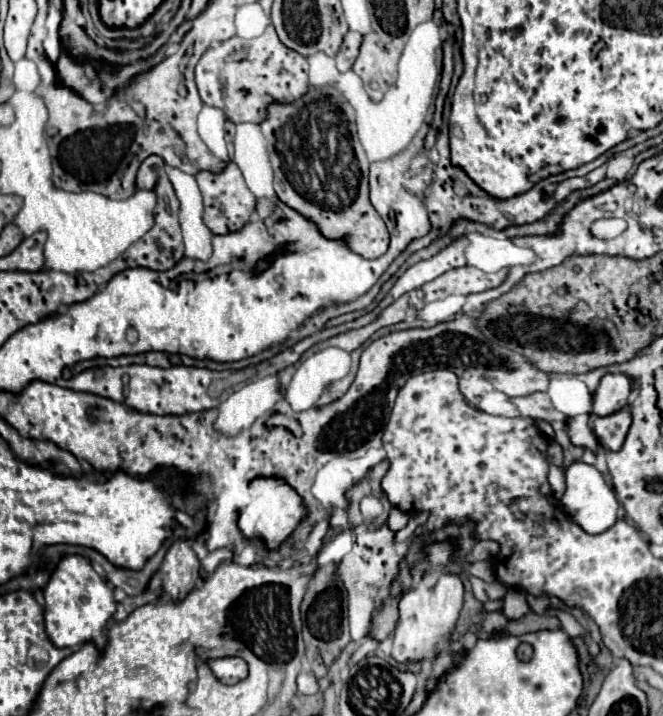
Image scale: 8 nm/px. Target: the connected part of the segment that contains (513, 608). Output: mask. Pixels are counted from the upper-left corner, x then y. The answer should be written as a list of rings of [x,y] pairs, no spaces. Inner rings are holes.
[[[508,589],[508,595],[504,597],[502,613],[506,617],[524,617],[524,615],[528,615],[530,607],[526,603],[526,593],[516,591],[516,589]]]

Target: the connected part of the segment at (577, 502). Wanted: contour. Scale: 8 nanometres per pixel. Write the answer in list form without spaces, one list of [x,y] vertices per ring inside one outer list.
[[[576,461],[564,473],[566,473],[566,493],[560,499],[560,503],[564,505],[566,515],[574,523],[578,523],[586,533],[604,533],[606,529],[610,529],[618,521],[620,503],[616,499],[616,493],[606,485],[600,471],[594,465]]]

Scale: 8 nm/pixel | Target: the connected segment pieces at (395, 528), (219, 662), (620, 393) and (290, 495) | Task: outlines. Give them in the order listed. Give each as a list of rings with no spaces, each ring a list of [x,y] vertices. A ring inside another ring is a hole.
[[[392,507],[390,517],[388,517],[388,521],[386,521],[386,525],[390,527],[390,531],[392,531],[392,533],[398,533],[400,529],[406,527],[406,523],[408,523],[408,513],[404,513],[404,511]]]
[[[226,657],[226,659],[216,659],[210,661],[210,667],[214,671],[214,675],[224,683],[224,685],[234,685],[238,681],[242,681],[248,673],[246,669],[246,661],[242,661],[240,657]]]
[[[604,375],[596,393],[594,393],[594,415],[608,417],[610,413],[620,411],[628,405],[630,397],[630,379],[626,375]]]
[[[256,477],[250,481],[252,507],[242,507],[238,511],[238,529],[244,539],[260,539],[266,551],[278,551],[282,543],[290,539],[296,527],[306,519],[308,509],[302,503],[302,497],[280,477]]]

